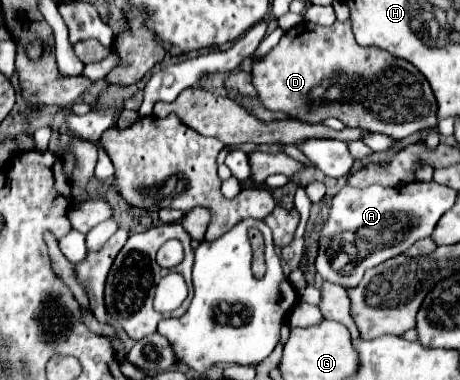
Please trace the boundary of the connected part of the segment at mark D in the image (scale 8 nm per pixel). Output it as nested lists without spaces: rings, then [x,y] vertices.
[[[303,21],[289,29],[261,61],[253,63],[251,77],[259,91],[259,101],[269,111],[281,111],[291,119],[307,123],[321,123],[327,117],[337,117],[345,127],[359,127],[363,131],[383,133],[395,139],[405,139],[437,123],[437,101],[421,71],[409,61],[397,59],[379,47],[361,47],[353,37],[349,21],[335,21],[329,27]]]

